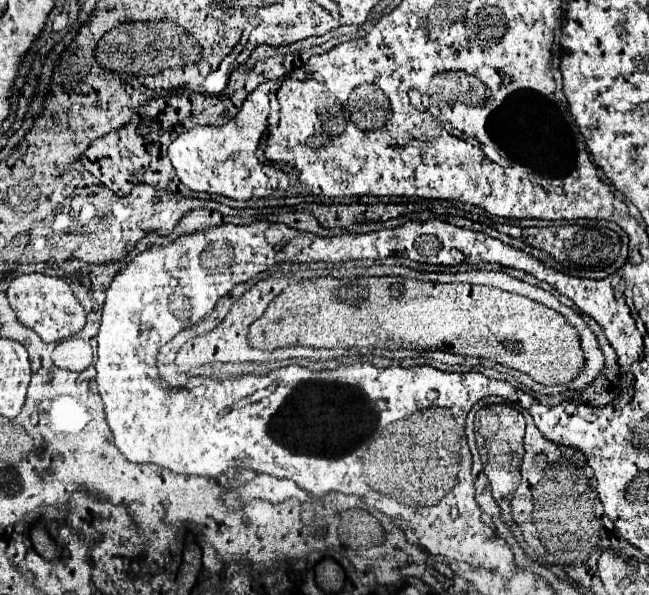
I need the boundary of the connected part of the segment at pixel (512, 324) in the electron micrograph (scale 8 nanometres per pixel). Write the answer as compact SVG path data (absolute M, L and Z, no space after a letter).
M370 276L370 278L312 278L312 280L298 280L292 282L278 298L270 302L266 312L252 322L248 330L248 344L256 350L274 350L274 348L288 348L288 346L312 346L312 348L388 348L388 344L408 350L446 350L450 354L460 356L476 356L486 358L492 362L498 362L502 366L508 366L512 370L518 370L522 374L528 374L532 380L540 382L542 386L556 386L556 384L570 384L584 366L584 350L580 348L580 336L576 328L572 328L562 314L556 310L546 308L544 304L538 304L526 296L510 294L498 288L490 286L472 286L472 284L432 284L422 280L408 280L402 276Z

